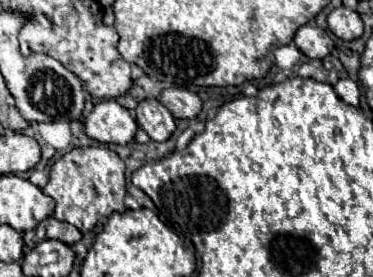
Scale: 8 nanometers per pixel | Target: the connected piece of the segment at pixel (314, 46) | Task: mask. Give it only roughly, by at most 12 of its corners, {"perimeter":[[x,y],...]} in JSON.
{"perimeter":[[315,23],[297,29],[293,41],[311,59],[333,49],[331,37]]}

